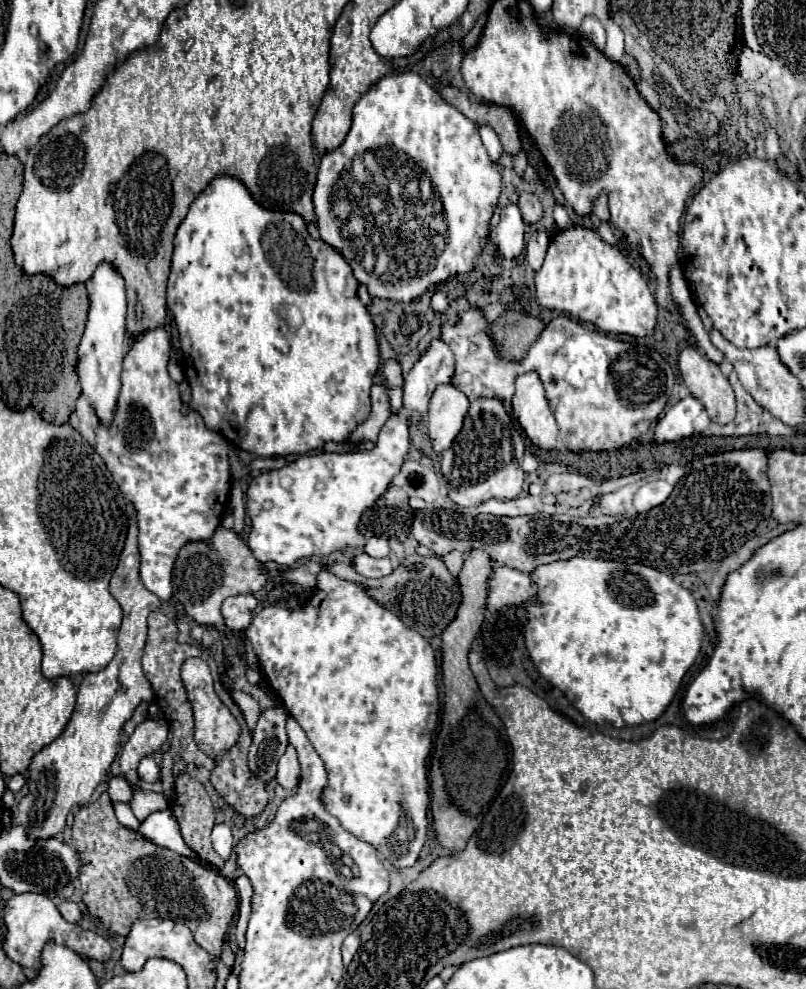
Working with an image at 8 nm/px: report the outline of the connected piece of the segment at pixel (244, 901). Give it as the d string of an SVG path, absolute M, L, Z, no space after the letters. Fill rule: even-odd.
M246 875L238 877L234 881L234 887L238 891L238 923L236 923L236 939L238 939L238 947L244 949L246 947L246 929L248 929L248 921L252 915L252 883Z

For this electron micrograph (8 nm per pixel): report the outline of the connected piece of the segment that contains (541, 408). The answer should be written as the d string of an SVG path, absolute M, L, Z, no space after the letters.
M528 371L516 379L512 409L514 417L532 443L536 443L544 451L556 447L556 419L536 371Z

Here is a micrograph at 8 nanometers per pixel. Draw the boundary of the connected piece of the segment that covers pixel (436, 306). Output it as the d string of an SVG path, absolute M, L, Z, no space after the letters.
M435 290L431 296L431 307L436 312L446 313L450 309L450 304L440 291Z

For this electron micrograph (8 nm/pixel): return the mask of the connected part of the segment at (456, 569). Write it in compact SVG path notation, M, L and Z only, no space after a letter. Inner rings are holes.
M450 551L450 553L444 555L442 559L444 559L444 563L448 565L448 569L450 569L452 575L458 575L458 573L460 573L462 563L464 563L464 555L462 555L460 551Z

